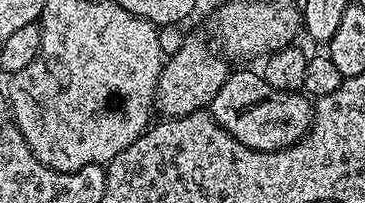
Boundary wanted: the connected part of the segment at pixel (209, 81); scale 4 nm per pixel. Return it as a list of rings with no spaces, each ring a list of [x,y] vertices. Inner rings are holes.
[[[197,33],[174,51],[170,61],[168,58],[162,64],[155,91],[155,109],[158,114],[172,119],[208,110],[231,72],[230,62],[214,46],[213,49],[205,42],[204,35]]]

